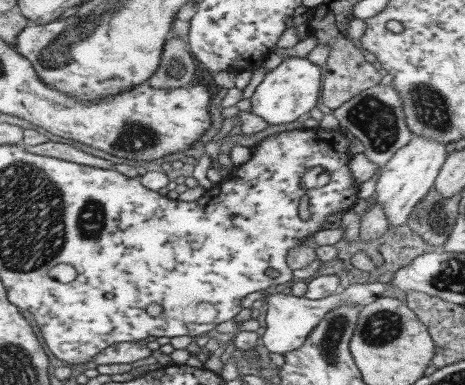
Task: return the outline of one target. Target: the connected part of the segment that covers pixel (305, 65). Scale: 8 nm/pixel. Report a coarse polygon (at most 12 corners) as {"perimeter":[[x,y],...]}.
{"perimeter":[[291,58],[251,96],[266,125],[305,119],[321,95],[321,67]]}

